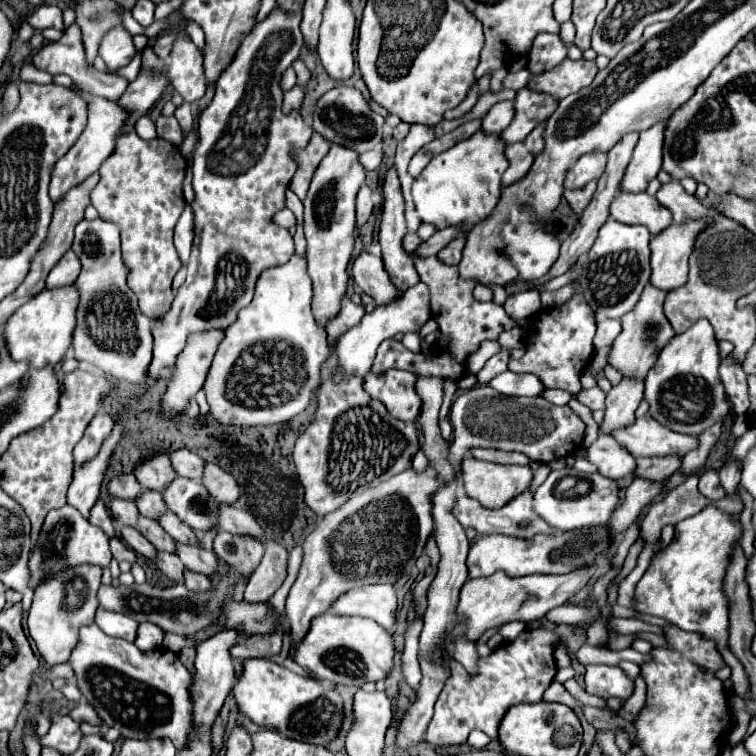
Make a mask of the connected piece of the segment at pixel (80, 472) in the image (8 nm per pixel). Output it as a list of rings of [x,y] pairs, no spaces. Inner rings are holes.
[[[116,425],[114,431],[112,431],[112,435],[104,441],[98,457],[94,457],[92,461],[88,461],[88,465],[84,465],[80,469],[74,469],[74,481],[72,481],[72,485],[68,489],[68,505],[76,507],[86,519],[90,515],[92,505],[98,499],[100,483],[102,483],[108,459],[110,459],[112,449],[116,447],[116,443],[118,443],[120,437],[122,437],[122,427]]]

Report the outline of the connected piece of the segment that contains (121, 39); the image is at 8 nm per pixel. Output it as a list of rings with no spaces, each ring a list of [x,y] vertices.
[[[124,27],[108,33],[108,37],[104,37],[100,45],[100,57],[114,71],[126,67],[134,55],[136,55],[136,49],[132,45],[132,35]]]

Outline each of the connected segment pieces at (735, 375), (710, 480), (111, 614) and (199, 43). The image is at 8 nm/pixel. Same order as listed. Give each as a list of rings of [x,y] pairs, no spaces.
[[[724,359],[720,365],[720,379],[726,389],[728,401],[732,401],[734,415],[746,413],[750,407],[750,397],[746,385],[746,373],[742,371],[742,367],[734,365],[730,359]]]
[[[706,469],[702,471],[700,475],[700,483],[698,483],[698,491],[710,499],[710,501],[718,501],[724,497],[724,489],[720,487],[720,481],[718,481],[718,471],[714,469]]]
[[[98,609],[96,611],[96,625],[110,637],[120,637],[126,641],[134,641],[136,639],[136,631],[138,631],[138,623],[124,615],[124,613],[116,613],[116,611],[106,611],[106,609]]]
[[[190,21],[190,23],[186,25],[186,29],[188,29],[188,35],[192,37],[194,45],[202,51],[202,49],[204,49],[204,31],[202,31],[194,21]]]

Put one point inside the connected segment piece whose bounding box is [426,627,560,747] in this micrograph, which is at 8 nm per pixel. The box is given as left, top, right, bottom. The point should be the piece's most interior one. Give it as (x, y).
(517, 672)

